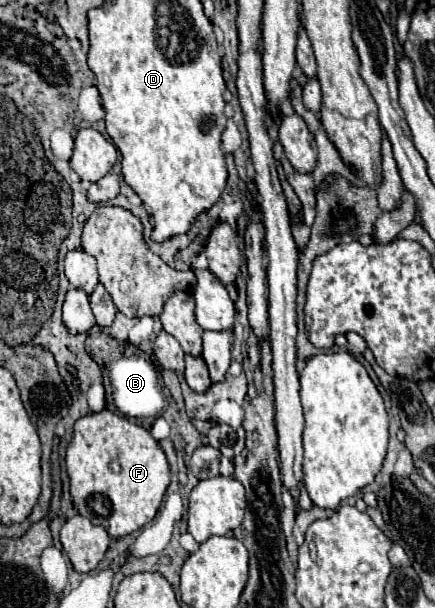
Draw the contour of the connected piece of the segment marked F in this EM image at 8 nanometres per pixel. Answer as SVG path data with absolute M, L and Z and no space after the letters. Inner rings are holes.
M108 408L76 420L66 450L66 470L78 512L104 526L112 538L126 536L148 524L156 516L170 484L166 454L152 434Z

